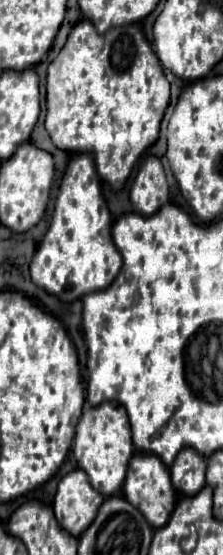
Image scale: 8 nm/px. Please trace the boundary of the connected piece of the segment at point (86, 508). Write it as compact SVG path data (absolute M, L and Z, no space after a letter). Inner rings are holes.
M75 469L59 481L57 495L53 501L55 519L61 529L65 529L71 537L79 537L87 525L95 519L99 505L103 503L103 495L95 493L87 481L87 473Z

